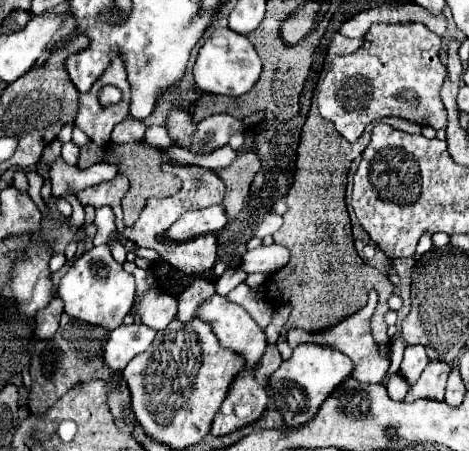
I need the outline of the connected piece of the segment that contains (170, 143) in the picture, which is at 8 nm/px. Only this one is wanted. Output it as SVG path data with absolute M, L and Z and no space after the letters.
M161 126L149 127L145 132L144 139L146 142L149 142L151 146L161 149L177 146L176 141L172 140L168 135L166 128Z

